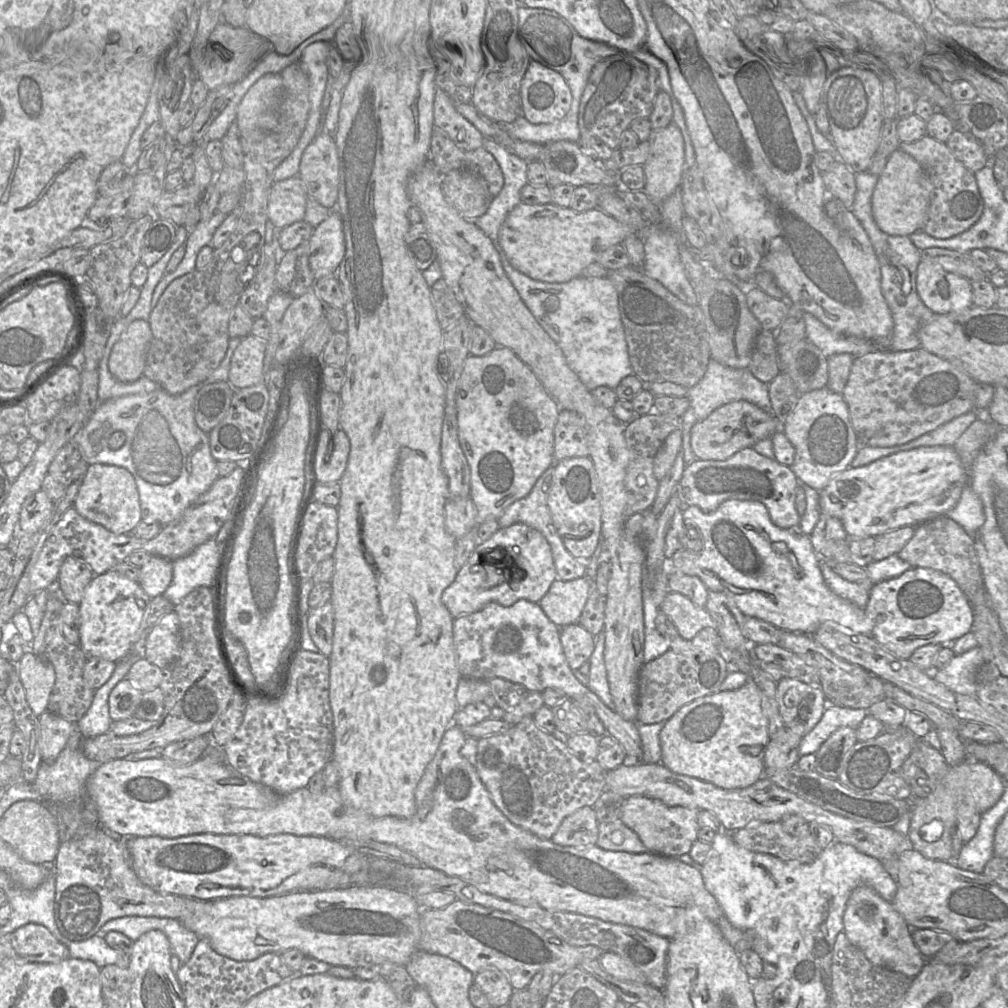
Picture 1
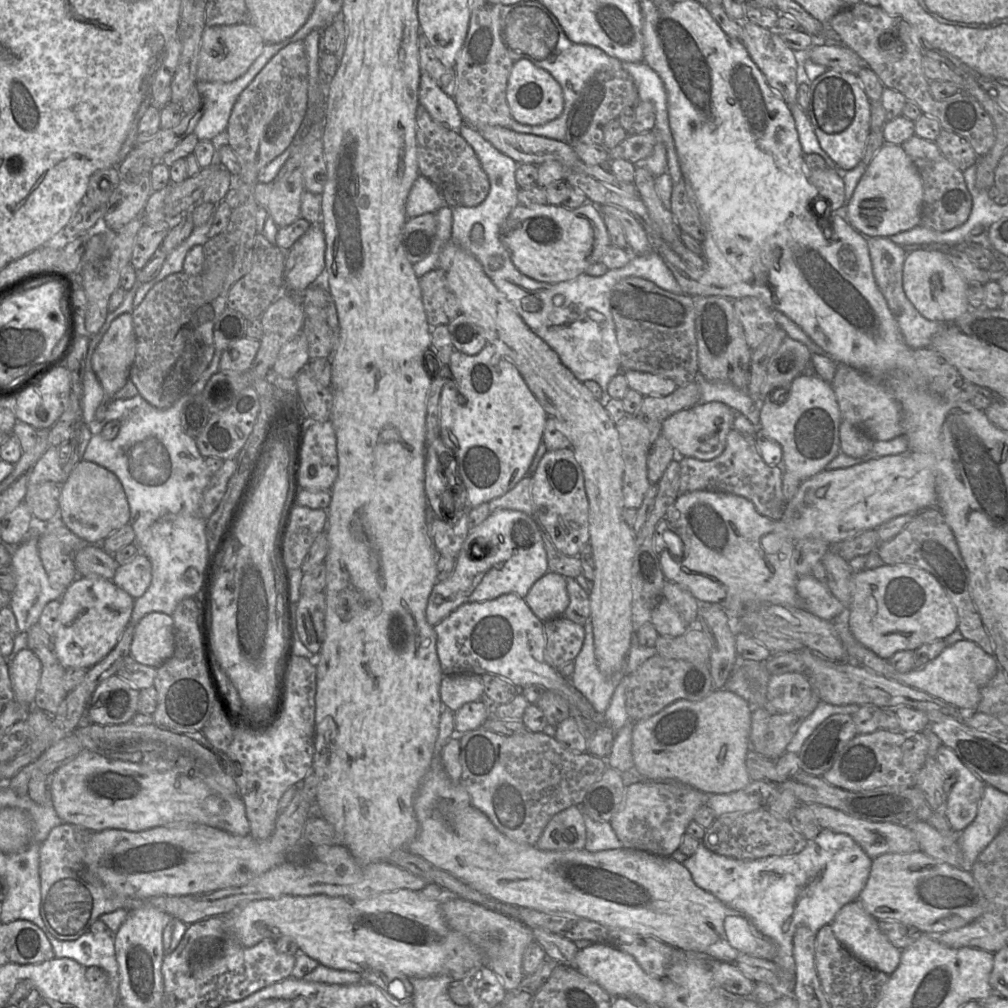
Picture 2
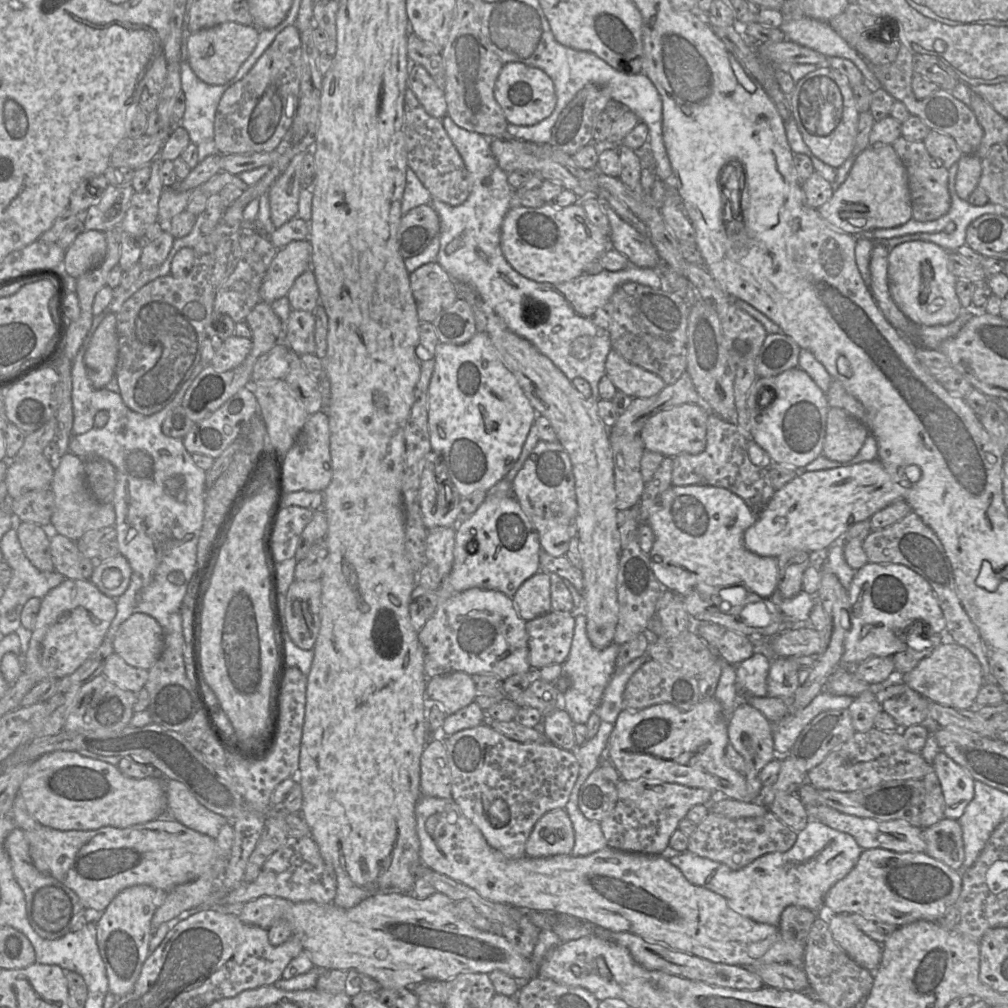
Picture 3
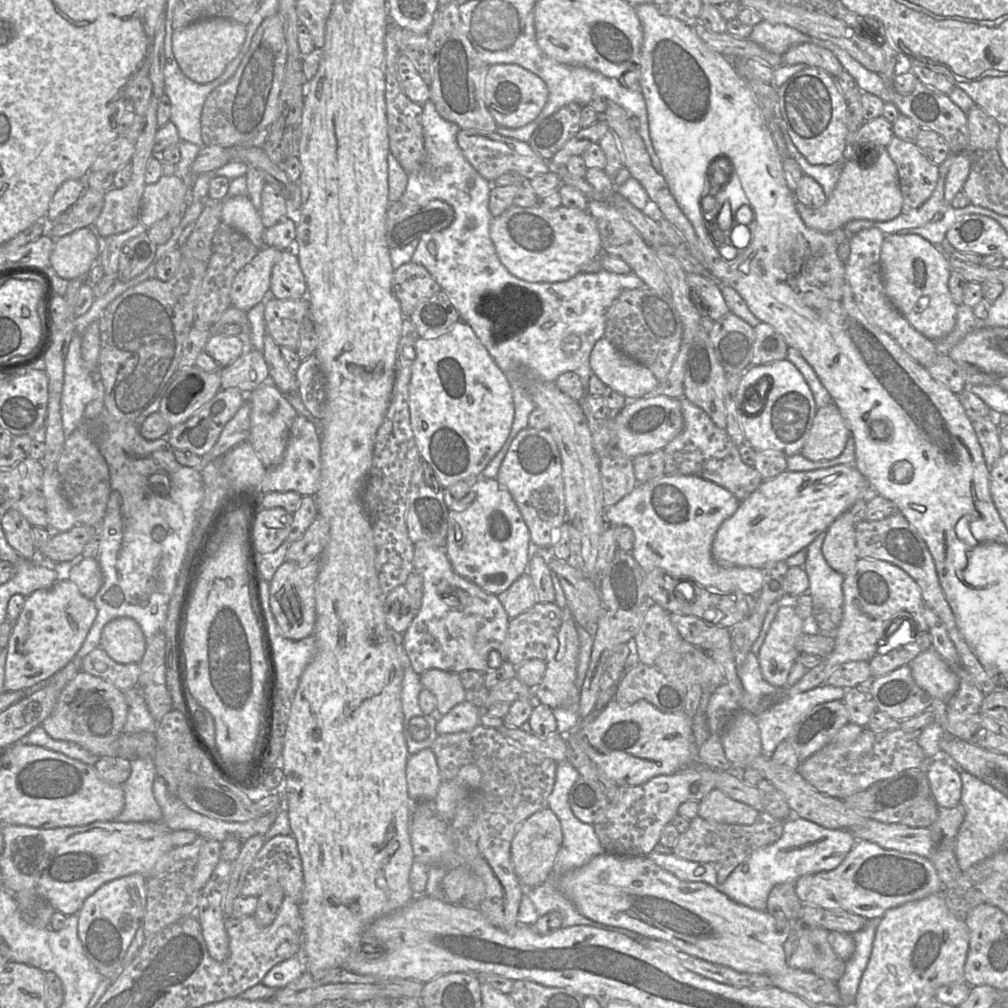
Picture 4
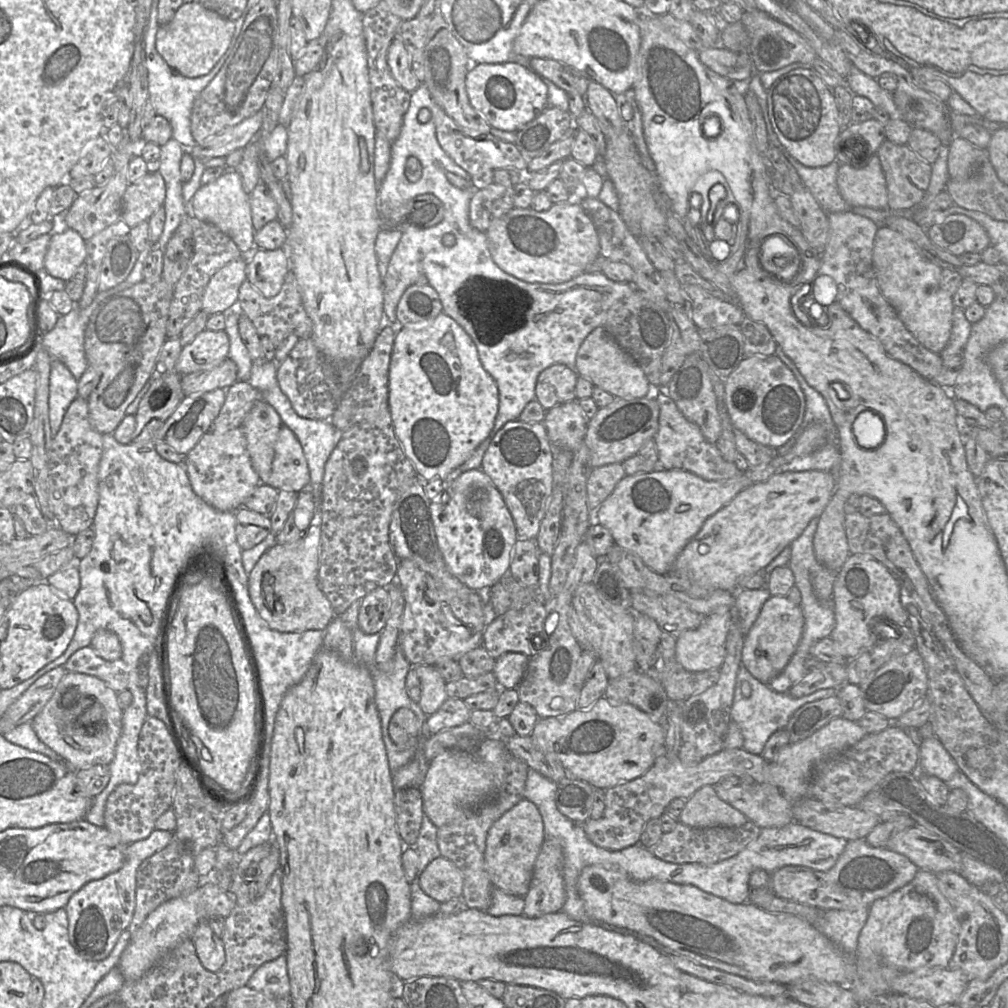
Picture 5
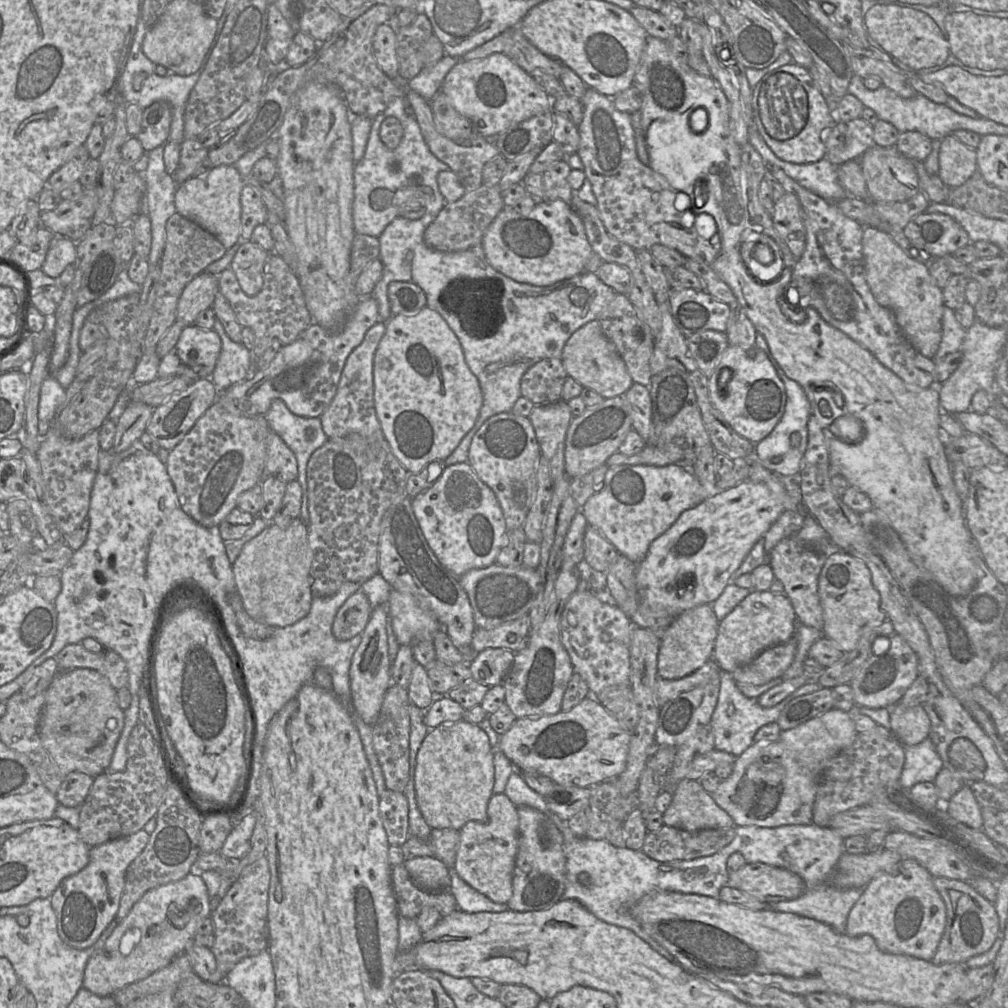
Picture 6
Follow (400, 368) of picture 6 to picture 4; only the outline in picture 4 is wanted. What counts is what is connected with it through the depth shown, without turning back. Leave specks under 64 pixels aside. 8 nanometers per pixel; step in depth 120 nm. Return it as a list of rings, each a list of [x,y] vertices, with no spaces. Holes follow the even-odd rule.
[[[462,320],[456,322],[448,332],[439,337],[432,339],[419,337],[414,344],[414,348],[416,356],[411,366],[411,379],[409,383],[409,411],[411,428],[422,460],[427,462],[432,468],[438,483],[443,488],[447,488],[461,480],[471,477],[481,477],[482,471],[504,446],[511,432],[515,411],[512,388],[508,378],[492,359],[486,347],[476,336],[471,326]]]

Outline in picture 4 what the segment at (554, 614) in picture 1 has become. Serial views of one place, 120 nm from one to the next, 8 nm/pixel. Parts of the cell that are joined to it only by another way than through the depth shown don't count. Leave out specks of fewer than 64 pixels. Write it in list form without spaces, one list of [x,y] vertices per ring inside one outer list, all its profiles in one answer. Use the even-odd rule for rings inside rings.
[[[524,573],[508,589],[497,596],[510,619],[531,609],[538,603],[533,580]]]

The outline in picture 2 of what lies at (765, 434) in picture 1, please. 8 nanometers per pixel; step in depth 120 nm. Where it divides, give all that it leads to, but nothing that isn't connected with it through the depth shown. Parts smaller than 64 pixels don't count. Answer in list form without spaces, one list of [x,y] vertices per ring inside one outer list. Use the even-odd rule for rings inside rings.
[[[721,402],[697,403],[696,405],[676,412],[661,422],[663,435],[680,457],[692,457],[707,461],[718,457],[726,445],[728,433],[734,429],[736,412]]]

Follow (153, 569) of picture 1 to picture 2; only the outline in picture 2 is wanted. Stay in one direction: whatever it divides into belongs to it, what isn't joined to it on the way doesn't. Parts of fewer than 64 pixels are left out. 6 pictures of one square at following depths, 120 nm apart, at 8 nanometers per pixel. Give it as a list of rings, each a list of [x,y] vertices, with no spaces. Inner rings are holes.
[[[138,553],[126,564],[120,565],[111,580],[137,599],[146,592],[151,583],[151,562],[145,555]]]

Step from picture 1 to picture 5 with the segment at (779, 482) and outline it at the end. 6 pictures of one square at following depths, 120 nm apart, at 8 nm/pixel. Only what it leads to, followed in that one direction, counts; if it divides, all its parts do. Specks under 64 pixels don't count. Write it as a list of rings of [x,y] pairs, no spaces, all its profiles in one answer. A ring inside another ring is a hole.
[[[649,383],[649,391],[645,397],[655,399],[660,407],[659,428],[654,442],[661,469],[685,470],[709,481],[726,480],[741,473],[734,463],[723,458],[715,443],[710,443],[705,439],[697,425],[683,416],[665,391],[660,393],[658,388]]]

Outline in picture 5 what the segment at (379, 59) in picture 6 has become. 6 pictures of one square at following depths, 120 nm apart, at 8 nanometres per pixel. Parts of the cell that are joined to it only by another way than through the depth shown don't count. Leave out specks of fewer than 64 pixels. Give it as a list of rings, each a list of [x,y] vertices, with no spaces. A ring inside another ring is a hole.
[[[395,38],[387,53],[387,63],[394,79],[407,92],[412,93],[420,85],[420,81],[411,70],[407,50],[399,38]]]

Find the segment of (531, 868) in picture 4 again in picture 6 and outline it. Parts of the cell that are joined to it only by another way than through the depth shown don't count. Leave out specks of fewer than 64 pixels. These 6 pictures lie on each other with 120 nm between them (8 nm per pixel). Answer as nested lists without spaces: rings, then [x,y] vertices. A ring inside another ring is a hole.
[[[493,794],[487,806],[487,822],[469,821],[459,830],[454,871],[469,886],[499,904],[507,904],[513,894],[512,879],[518,851],[517,809],[505,794]]]

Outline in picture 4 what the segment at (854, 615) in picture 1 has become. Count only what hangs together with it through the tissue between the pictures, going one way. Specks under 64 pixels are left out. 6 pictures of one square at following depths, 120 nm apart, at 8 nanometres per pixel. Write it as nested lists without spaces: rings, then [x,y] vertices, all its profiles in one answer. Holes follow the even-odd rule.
[[[663,475],[638,483],[631,493],[618,503],[605,508],[604,517],[613,526],[630,527],[634,533],[631,554],[644,571],[661,571],[672,577],[688,577],[702,587],[714,587],[721,592],[740,591],[757,596],[763,586],[763,569],[721,565],[712,555],[712,543],[720,525],[738,509],[740,501],[725,488],[697,476]]]

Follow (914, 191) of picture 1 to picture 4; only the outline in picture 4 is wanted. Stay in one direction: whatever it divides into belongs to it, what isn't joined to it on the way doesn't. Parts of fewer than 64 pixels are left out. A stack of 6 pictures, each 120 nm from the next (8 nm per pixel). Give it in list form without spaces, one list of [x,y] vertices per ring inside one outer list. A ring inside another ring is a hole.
[[[870,147],[867,154],[870,153],[874,154],[866,155],[866,161],[863,155],[858,154],[855,158],[843,162],[839,180],[822,206],[810,208],[797,202],[797,211],[807,227],[823,233],[831,233],[852,220],[883,222],[892,220],[902,213],[903,197],[895,163],[886,147]]]

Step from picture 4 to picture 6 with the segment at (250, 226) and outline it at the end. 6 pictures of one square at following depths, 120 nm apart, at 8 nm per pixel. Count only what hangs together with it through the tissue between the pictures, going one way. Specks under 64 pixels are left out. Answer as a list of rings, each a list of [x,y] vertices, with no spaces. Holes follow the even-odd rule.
[[[234,165],[215,166],[207,173],[190,177],[177,186],[176,211],[201,225],[226,249],[230,249],[238,244],[241,236],[241,191],[244,186],[242,175]]]

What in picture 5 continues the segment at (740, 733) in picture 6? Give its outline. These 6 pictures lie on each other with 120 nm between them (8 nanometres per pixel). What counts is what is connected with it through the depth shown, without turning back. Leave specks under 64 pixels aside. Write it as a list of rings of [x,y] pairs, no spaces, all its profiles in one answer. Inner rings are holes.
[[[740,666],[737,673],[733,705],[731,708],[731,720],[735,722],[743,735],[742,749],[755,755],[760,755],[769,737],[780,729],[785,729],[791,716],[803,705],[837,696],[837,689],[828,688],[815,691],[811,694],[794,698],[786,693],[774,691],[758,679],[755,679],[749,671]]]

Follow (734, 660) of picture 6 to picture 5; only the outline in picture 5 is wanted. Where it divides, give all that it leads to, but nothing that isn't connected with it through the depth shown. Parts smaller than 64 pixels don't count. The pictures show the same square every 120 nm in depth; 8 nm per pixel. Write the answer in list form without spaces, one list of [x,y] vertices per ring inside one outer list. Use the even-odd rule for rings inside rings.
[[[772,595],[761,607],[759,615],[745,635],[741,665],[759,681],[768,684],[787,666],[801,640],[804,615],[800,605],[786,596]]]

